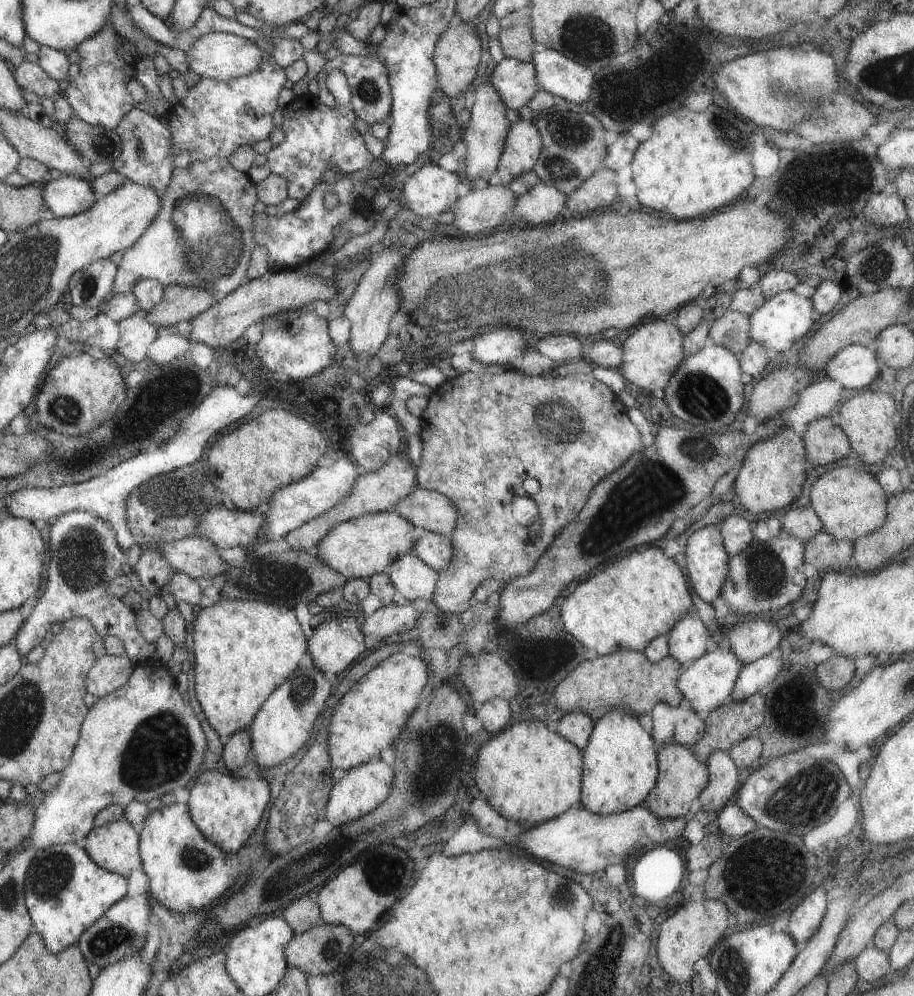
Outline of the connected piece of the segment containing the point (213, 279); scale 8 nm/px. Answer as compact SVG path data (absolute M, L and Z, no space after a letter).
M219 157L193 161L184 168L177 167L172 170L169 184L160 200L160 207L149 226L123 251L103 300L107 301L113 295L129 292L141 279L155 279L164 287L175 283L185 285L189 280L199 281L213 294L215 300L223 298L235 287L246 282L245 270L255 246L250 231L250 218L256 201L256 185L246 173L235 170L227 159Z

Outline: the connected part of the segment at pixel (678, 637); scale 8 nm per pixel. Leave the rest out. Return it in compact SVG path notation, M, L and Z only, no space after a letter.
M697 612L676 620L665 636L668 640L668 655L677 661L680 672L704 655L705 640L710 633L711 630Z

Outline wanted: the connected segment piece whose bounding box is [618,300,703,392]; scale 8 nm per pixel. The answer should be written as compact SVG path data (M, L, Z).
M689 301L676 310L672 321L665 318L651 319L639 323L633 334L629 334L620 345L622 350L622 361L618 372L625 383L630 382L650 392L655 388L663 389L667 384L672 372L682 361L682 335L691 332L702 320L702 310L697 301Z

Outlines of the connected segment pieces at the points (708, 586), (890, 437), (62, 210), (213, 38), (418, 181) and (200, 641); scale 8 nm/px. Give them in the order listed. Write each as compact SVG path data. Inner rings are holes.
M705 525L690 534L683 553L687 580L695 597L709 607L720 595L729 557L722 545L718 525Z
M863 391L851 398L845 398L843 404L837 405L835 421L845 433L852 454L858 456L858 461L865 464L880 464L892 451L897 440L897 423L891 419L895 406L889 393L883 391Z
M55 174L50 181L39 186L41 198L54 217L70 217L87 210L95 200L95 194L87 178L77 178L71 175Z
M222 32L199 35L184 52L188 68L198 74L201 79L215 79L216 81L248 75L260 65L263 56L263 52L257 48L252 39Z
M433 160L404 179L401 201L420 217L436 217L458 199L457 173L444 171Z
M220 597L216 604L201 608L192 620L194 691L201 712L218 736L230 737L234 732L247 731L263 701L285 682L307 652L307 639L294 617L293 609L245 599Z

